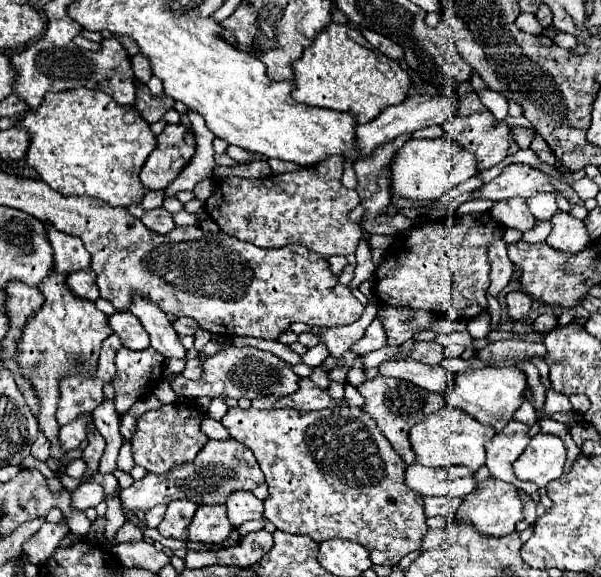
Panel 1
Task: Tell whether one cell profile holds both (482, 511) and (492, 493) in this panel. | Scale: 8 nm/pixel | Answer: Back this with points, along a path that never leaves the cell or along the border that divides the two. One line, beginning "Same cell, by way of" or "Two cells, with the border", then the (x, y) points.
Same cell, by way of (491, 506)

